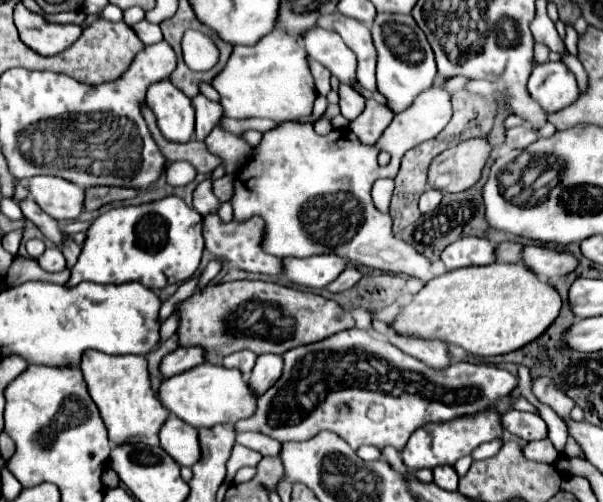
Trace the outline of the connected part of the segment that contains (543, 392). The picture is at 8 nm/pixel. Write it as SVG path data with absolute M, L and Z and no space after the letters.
M539 376L537 380L533 380L533 394L547 406L551 406L557 416L561 418L569 418L571 408L575 406L575 402L547 376Z

